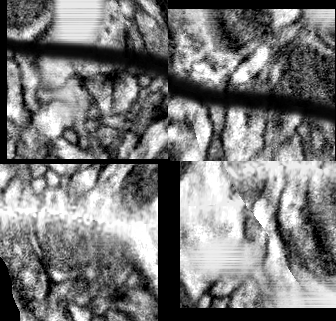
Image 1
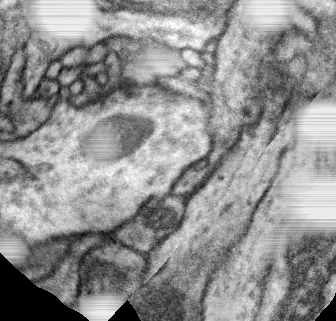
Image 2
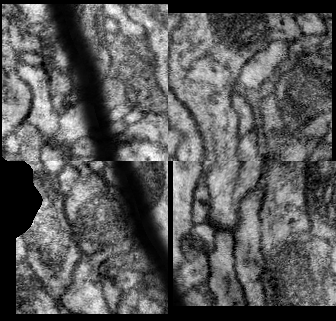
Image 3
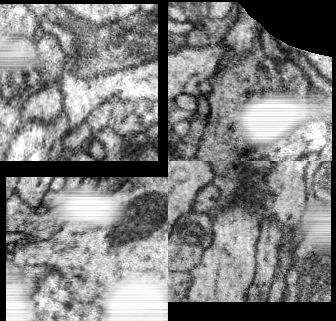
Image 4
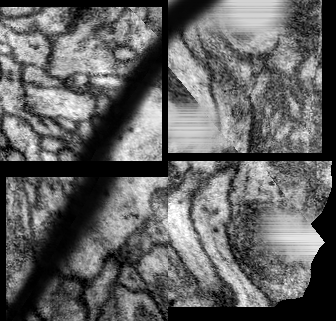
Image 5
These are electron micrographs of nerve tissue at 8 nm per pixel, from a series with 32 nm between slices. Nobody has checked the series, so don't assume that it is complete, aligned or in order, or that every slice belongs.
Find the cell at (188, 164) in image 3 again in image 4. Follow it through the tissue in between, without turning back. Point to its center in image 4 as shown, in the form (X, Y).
(119, 253)

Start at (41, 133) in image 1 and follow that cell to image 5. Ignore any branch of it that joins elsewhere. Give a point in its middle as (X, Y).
(48, 101)

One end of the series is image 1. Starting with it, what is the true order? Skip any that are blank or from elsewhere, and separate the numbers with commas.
1, 3, 5, 2, 4

